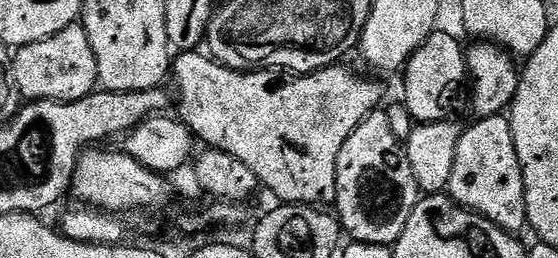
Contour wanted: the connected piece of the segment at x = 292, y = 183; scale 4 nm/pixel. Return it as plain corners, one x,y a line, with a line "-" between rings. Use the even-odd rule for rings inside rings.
182,51
173,58
172,61
172,81
174,77
174,89
178,92
178,113
183,125
190,128
191,133
203,146
211,149
219,149
232,159
240,159
240,163
245,163
256,175
259,186
263,190
275,193
279,197
278,201
288,205
310,205
317,207
330,207
334,205
336,199
336,163
340,159
340,147
348,143
348,135
356,131
356,127
366,118
369,113
375,112
382,101
382,89
374,81
369,81
366,77
361,77
358,73
353,73
350,69
345,69
345,64
330,65
327,69
318,69
315,73
303,73
291,76
290,81
283,85
278,85
279,74
274,71
243,71
237,67
221,65
219,61
202,51

